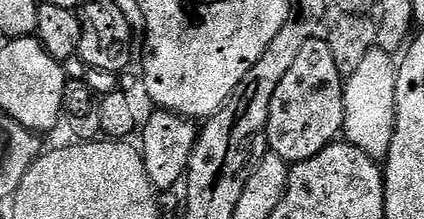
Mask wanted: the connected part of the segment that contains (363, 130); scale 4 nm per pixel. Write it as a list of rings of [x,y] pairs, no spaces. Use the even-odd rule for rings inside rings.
[[[374,49],[363,58],[344,83],[343,137],[352,146],[362,148],[366,156],[377,160],[387,159],[396,127],[396,76],[397,63],[393,55]]]

